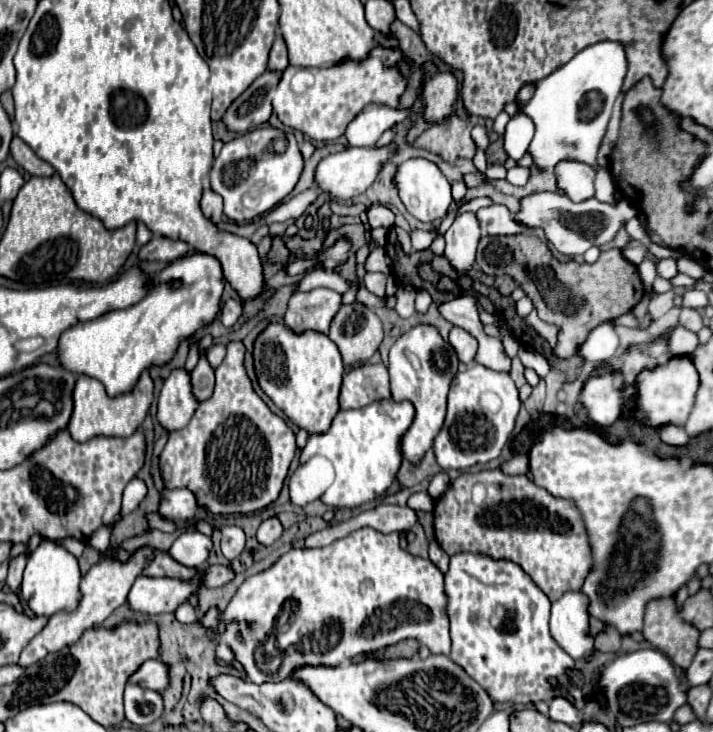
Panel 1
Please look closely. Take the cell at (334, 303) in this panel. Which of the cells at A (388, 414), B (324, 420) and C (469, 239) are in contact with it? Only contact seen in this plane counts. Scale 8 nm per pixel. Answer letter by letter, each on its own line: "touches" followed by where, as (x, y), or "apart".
A: apart
B: touches (304, 331)
C: apart

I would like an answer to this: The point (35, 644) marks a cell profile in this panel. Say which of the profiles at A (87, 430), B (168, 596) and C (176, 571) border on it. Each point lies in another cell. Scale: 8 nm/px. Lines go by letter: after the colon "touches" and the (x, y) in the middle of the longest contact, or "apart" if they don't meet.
A: apart
B: touches (131, 587)
C: touches (147, 562)

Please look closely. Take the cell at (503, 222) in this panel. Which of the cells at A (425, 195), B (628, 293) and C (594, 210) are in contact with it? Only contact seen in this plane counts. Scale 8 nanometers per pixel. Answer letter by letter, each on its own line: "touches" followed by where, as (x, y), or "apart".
A: apart
B: touches (506, 235)
C: touches (521, 224)

